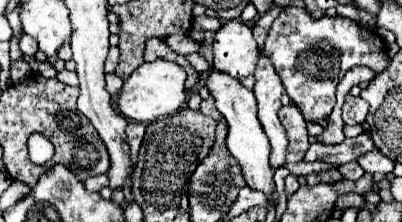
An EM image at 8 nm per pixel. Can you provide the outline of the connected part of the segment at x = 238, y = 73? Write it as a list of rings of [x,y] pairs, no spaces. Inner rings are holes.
[[[226,21],[214,37],[214,69],[244,79],[256,71],[260,49],[252,37],[252,29],[238,21]]]

